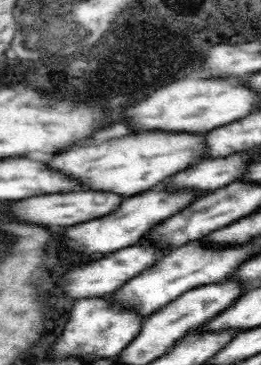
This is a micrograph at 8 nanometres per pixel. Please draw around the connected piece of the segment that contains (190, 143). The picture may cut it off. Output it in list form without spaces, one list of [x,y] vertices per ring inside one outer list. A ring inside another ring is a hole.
[[[155,130],[155,134],[131,134],[123,138],[105,140],[101,144],[83,146],[77,150],[69,150],[59,154],[51,166],[65,174],[77,176],[85,180],[85,184],[93,190],[109,190],[123,196],[139,194],[173,178],[175,174],[195,166],[207,156],[207,133],[171,134],[163,130]]]

